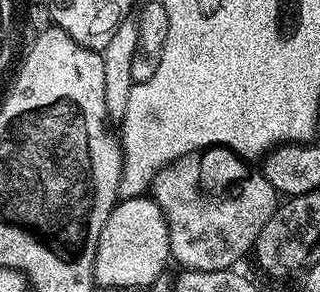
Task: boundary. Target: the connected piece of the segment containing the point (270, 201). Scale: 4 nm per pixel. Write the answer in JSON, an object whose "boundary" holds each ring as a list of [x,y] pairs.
{"boundary":[[[205,147],[200,151],[185,151],[170,165],[164,165],[151,182],[151,196],[165,216],[169,228],[169,252],[182,270],[219,271],[232,269],[245,252],[257,243],[259,231],[277,210],[279,194],[271,187],[260,168],[252,169],[248,160],[242,159],[224,147]]]}

